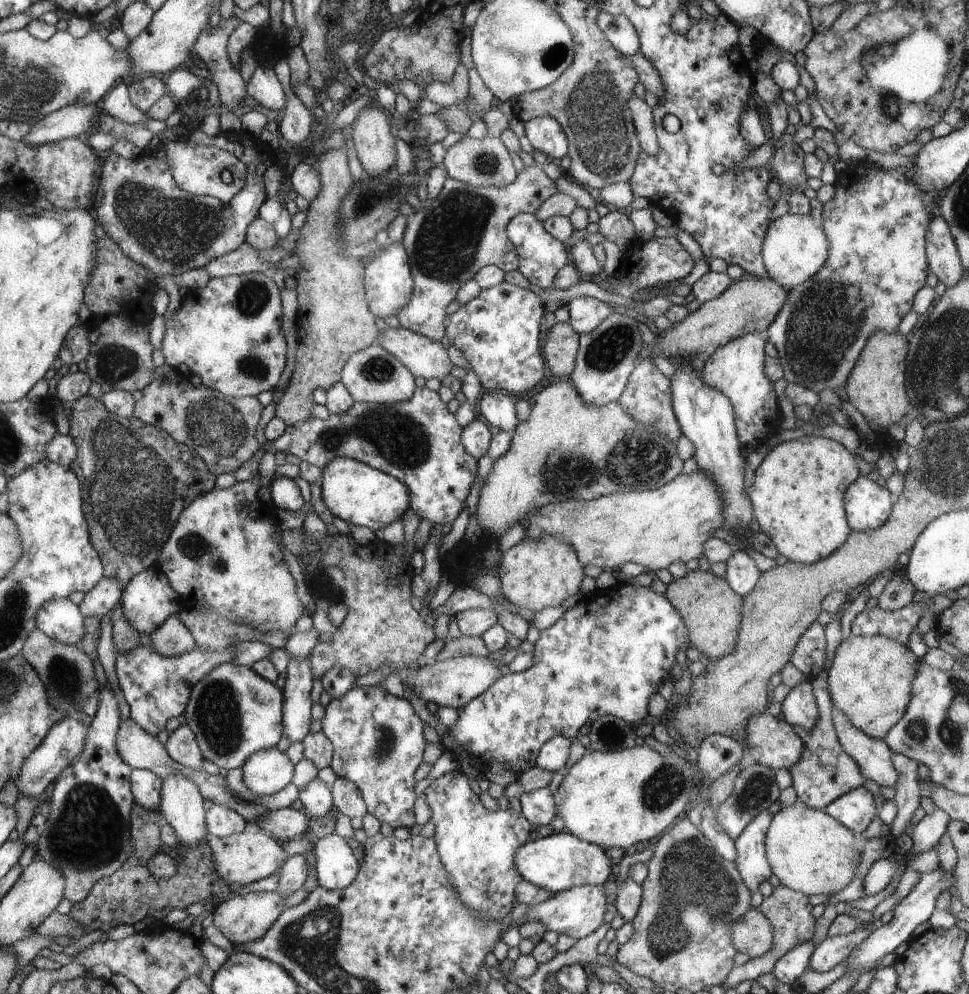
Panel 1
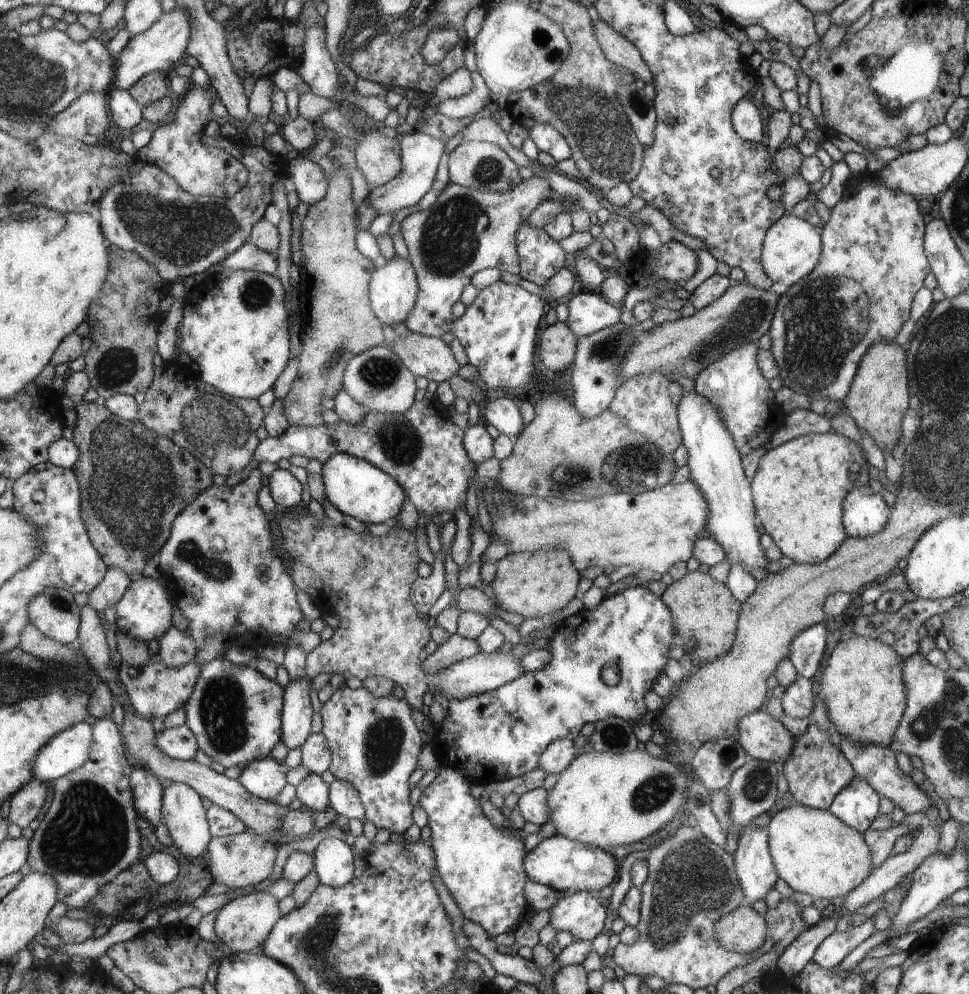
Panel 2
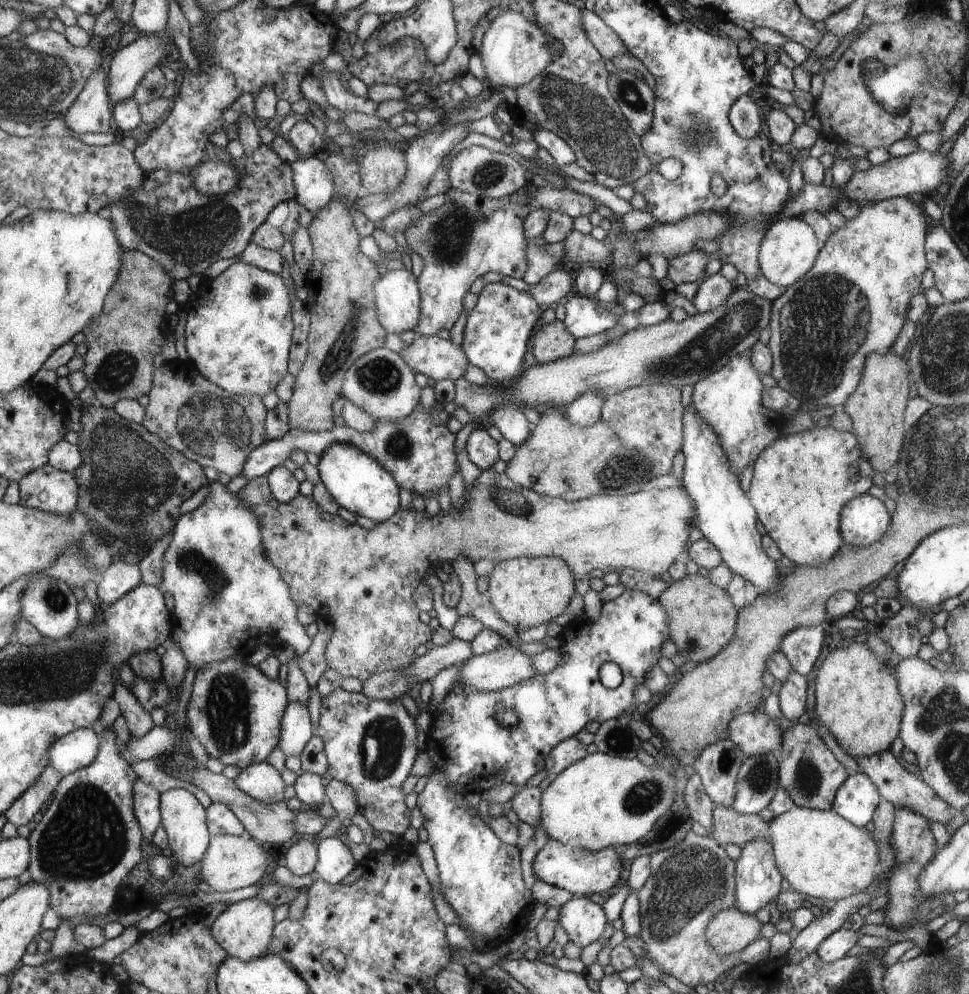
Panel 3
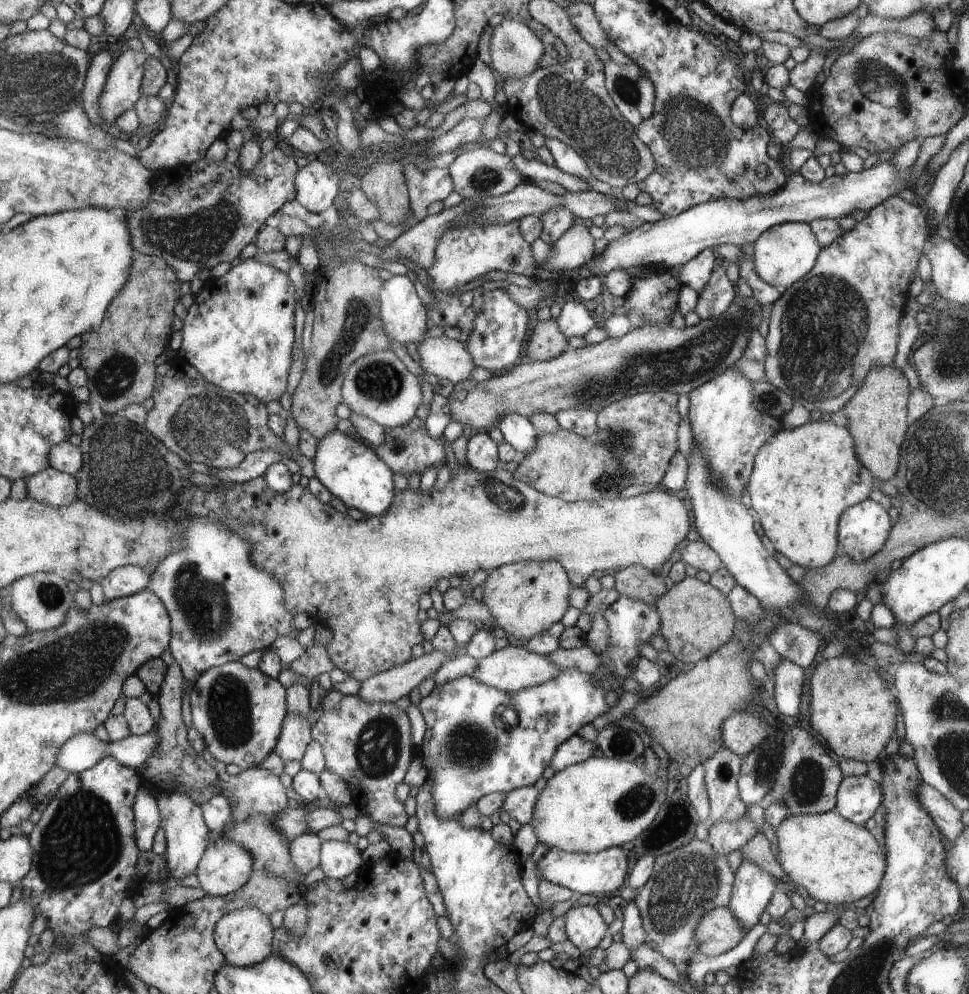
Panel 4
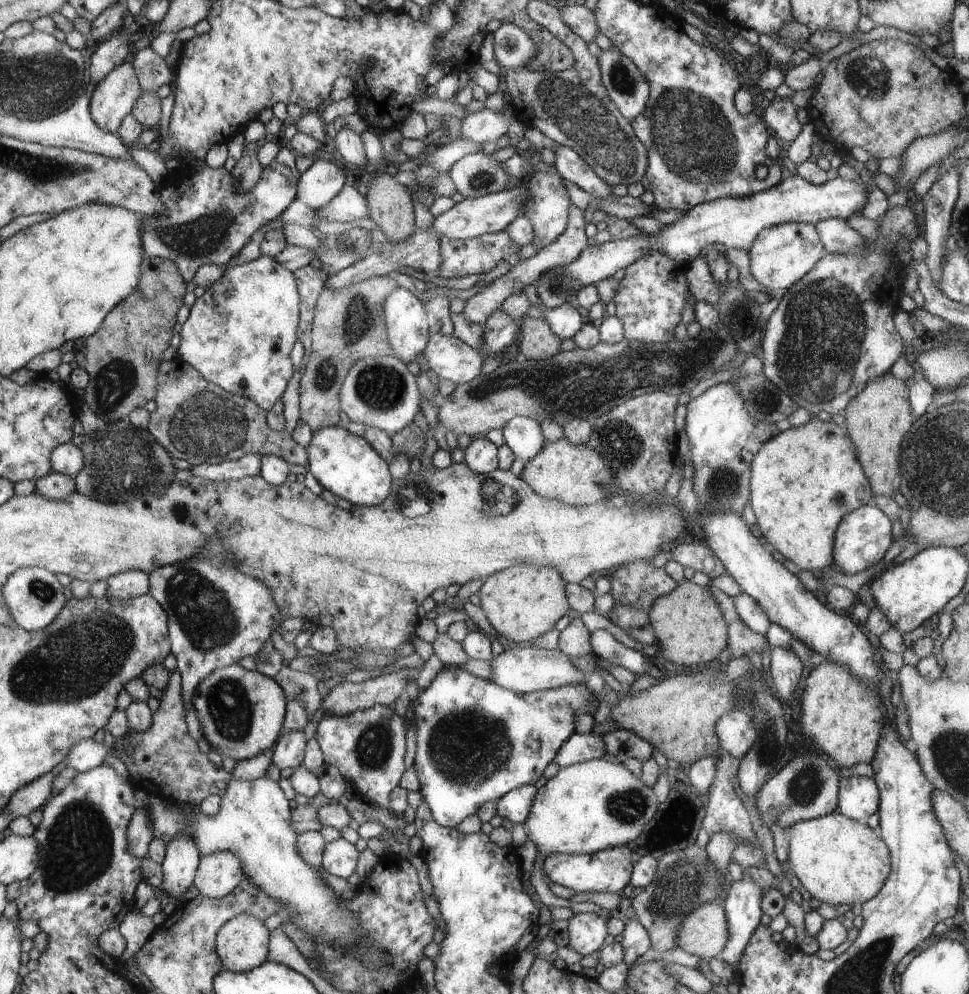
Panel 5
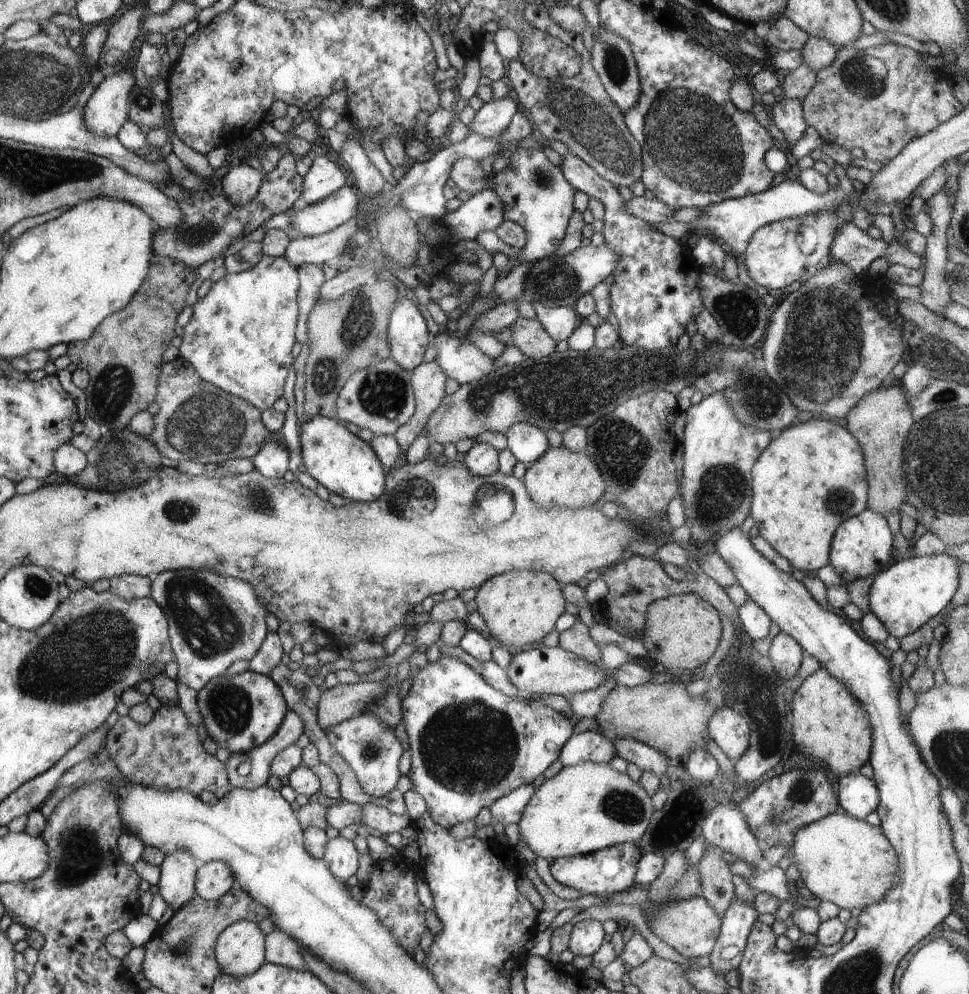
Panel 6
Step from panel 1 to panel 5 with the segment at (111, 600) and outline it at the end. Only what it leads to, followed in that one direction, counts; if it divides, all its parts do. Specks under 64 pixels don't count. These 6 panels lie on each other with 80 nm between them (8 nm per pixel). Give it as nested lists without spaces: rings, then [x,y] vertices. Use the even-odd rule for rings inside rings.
[[[129,570],[112,575],[107,582],[107,596],[131,599],[149,594],[149,575],[144,571]]]

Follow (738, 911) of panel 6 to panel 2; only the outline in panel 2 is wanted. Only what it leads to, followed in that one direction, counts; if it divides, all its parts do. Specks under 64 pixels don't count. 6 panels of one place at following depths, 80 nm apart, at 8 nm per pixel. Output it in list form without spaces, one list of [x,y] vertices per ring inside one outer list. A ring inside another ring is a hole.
[[[748,826],[738,839],[738,849],[732,854],[736,860],[737,879],[745,900],[752,904],[742,906],[752,907],[757,900],[764,897],[778,882],[777,873],[767,831]]]

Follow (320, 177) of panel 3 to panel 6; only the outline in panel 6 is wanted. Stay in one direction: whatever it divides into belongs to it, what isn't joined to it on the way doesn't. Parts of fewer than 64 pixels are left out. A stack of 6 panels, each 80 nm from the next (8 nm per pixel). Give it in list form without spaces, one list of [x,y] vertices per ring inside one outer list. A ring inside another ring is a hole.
[[[316,152],[312,166],[305,175],[302,200],[308,205],[317,203],[342,188],[344,184],[346,184],[344,172],[328,157]]]

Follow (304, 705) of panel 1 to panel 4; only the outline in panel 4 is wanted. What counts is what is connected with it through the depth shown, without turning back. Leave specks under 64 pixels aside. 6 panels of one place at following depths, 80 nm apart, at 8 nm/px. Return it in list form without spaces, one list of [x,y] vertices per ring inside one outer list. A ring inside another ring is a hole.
[[[288,715],[273,752],[274,754],[278,754],[285,764],[292,760],[300,762],[306,747],[312,739],[308,718],[305,719],[298,715]]]

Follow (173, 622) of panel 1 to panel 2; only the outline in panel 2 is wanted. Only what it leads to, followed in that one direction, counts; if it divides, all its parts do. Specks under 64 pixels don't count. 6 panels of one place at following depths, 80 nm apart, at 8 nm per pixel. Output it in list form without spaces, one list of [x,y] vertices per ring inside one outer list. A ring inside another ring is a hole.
[[[172,626],[164,637],[158,640],[160,650],[156,658],[167,667],[178,668],[194,661],[198,652],[194,641],[184,631]]]

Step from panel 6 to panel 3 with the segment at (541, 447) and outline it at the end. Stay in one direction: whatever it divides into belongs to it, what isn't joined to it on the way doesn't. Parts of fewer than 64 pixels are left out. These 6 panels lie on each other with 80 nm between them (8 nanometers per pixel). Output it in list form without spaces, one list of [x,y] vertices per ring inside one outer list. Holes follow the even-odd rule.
[[[514,404],[500,405],[489,416],[488,424],[494,424],[504,439],[520,446],[530,436],[532,424],[526,419],[522,408]]]

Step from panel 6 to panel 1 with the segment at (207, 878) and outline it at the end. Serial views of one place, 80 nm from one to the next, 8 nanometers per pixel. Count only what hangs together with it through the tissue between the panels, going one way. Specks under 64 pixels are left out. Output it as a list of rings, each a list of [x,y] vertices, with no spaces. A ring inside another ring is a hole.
[[[260,827],[245,828],[241,833],[230,836],[212,836],[208,833],[206,843],[212,851],[216,872],[228,884],[240,884],[242,887],[250,882],[256,882],[271,874],[280,872],[286,856],[282,850],[282,842],[262,830]]]

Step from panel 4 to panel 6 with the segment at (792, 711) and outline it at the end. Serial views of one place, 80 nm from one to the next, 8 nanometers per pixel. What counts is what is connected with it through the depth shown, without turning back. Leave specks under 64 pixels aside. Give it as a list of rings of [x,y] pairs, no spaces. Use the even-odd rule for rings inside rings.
[[[781,630],[773,638],[768,656],[781,676],[788,680],[800,668],[802,658],[804,658],[802,651],[803,648],[798,641]]]

